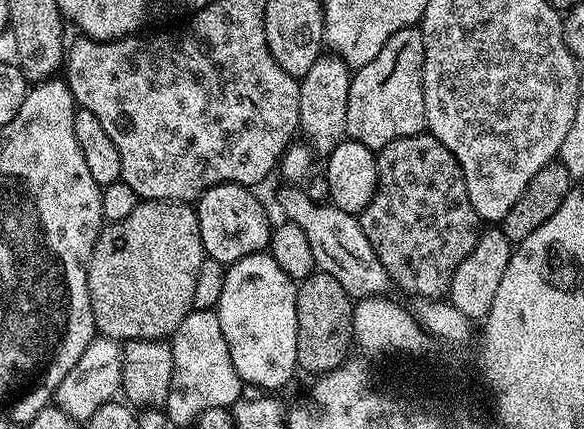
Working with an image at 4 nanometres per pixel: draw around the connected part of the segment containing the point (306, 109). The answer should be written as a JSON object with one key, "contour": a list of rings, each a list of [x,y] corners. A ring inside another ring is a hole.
{"contour":[[[322,55],[316,60],[314,67],[310,67],[310,71],[306,71],[306,75],[299,78],[300,128],[298,133],[313,154],[330,154],[334,151],[334,147],[338,147],[340,141],[345,140],[346,103],[350,95],[352,75],[353,70],[349,69],[348,64],[341,57]]]}

